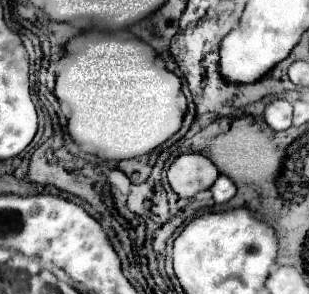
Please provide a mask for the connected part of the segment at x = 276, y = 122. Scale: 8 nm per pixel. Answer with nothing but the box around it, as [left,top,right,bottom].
[265,100,293,130]

